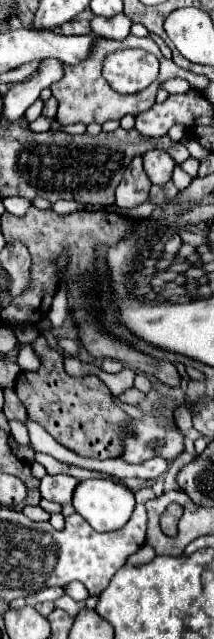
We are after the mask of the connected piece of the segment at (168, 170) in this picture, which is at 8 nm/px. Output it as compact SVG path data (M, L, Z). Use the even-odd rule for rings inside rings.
M150 150L144 154L144 172L152 184L166 184L172 176L174 166L176 162L164 150Z

